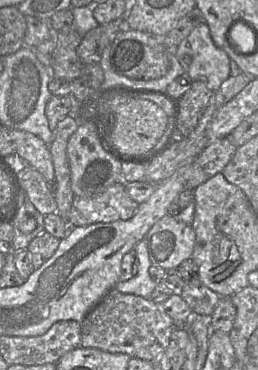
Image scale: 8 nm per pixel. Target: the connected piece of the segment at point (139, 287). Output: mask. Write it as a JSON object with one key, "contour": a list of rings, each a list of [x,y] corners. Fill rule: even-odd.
{"contour":[[[146,237],[135,245],[133,251],[137,257],[137,272],[126,281],[117,282],[114,289],[124,294],[134,294],[150,299],[156,283],[149,275],[149,268],[152,263],[148,255]]]}

